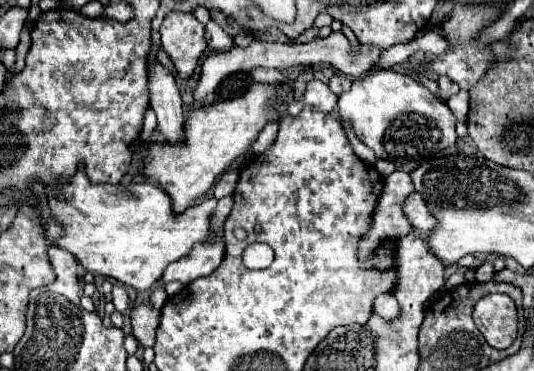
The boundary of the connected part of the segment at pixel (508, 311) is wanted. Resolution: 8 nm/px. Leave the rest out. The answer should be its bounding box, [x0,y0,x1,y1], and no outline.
[473,294,518,350]

